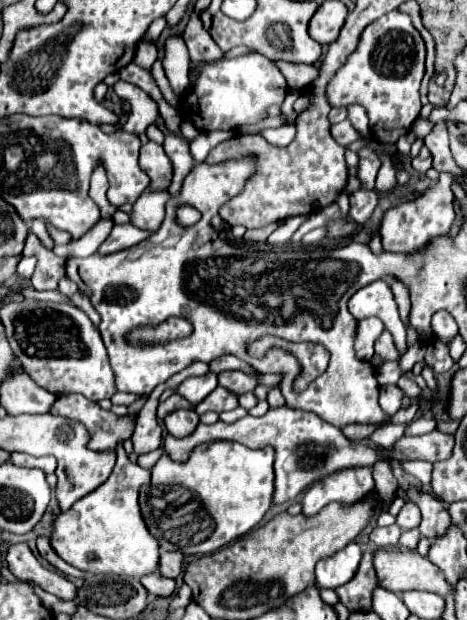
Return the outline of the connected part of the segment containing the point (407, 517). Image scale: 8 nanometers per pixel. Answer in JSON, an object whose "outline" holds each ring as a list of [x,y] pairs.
{"outline":[[[408,501],[408,503],[402,507],[402,511],[398,513],[396,523],[402,527],[402,531],[410,531],[410,529],[416,529],[416,527],[418,527],[420,519],[422,519],[422,517],[420,517],[418,505],[412,503],[412,501]]]}

